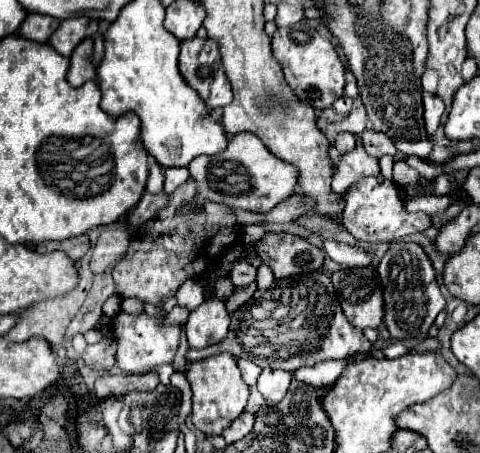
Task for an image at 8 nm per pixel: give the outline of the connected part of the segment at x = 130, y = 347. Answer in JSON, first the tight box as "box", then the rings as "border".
{"box":[114,313,180,373],"border":[[[120,313],[114,317],[114,337],[118,343],[118,369],[124,373],[148,373],[158,363],[172,363],[178,345],[180,345],[180,327],[160,327],[160,317],[150,317],[146,313],[142,315],[128,315]]]}

